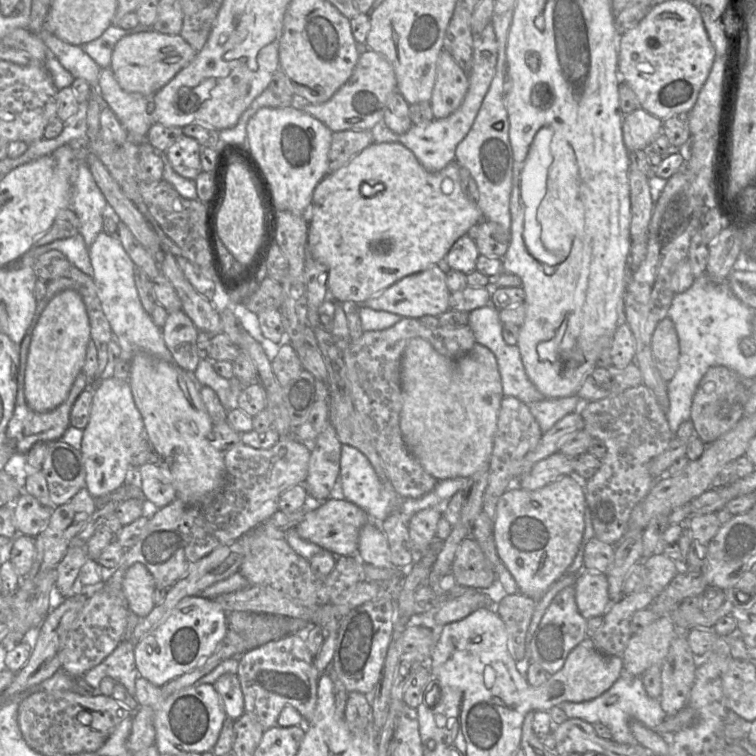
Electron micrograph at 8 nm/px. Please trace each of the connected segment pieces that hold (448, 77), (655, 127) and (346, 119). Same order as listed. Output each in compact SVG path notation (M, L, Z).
M442 50L436 63L436 78L430 99L434 118L442 119L456 111L465 97L468 86L468 75L449 53Z
M642 108L623 116L623 141L628 152L645 149L662 132L663 121Z
M358 44L360 52L358 61L349 79L326 102L310 104L298 97L293 97L292 106L306 112L325 124L332 132L344 130L372 130L376 126L383 125L382 120L389 95L397 88L396 77L391 64L381 55L371 49L363 50L362 44Z

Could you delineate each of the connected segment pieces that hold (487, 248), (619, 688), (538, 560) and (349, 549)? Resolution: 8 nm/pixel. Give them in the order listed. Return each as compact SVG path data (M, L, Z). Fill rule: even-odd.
M482 219L479 223L475 243L479 255L501 258L505 255L510 240L510 233L499 224Z
M622 672L616 682L600 696L583 702L563 702L559 707L568 718L579 718L591 724L603 723L610 729L612 740L621 744L638 744L629 728L631 719L638 720L655 731L656 727L667 717L659 700L651 698L646 693L641 677L632 676L626 672Z
M575 475L563 476L538 490L511 486L499 499L493 520L493 533L497 554L516 581L519 592L538 600L551 585L567 573L583 538L586 508L584 483Z
M336 494L308 513L297 525L296 531L303 540L313 543L333 555L350 556L356 554L359 531L369 520L370 518L364 510Z

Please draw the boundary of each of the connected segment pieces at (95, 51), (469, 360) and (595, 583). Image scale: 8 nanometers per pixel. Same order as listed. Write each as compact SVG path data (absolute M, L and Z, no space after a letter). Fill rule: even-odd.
M138 24L132 29L122 29L117 25L109 26L97 39L82 45L82 49L102 68L110 68L111 56L115 44L126 35L144 32L152 27Z
M414 337L408 341L403 351L400 381L402 409L400 412L399 426L401 435L406 447L422 468L438 481L458 477L470 478L475 473L485 470L488 470L489 472L489 463L493 451L494 437L497 431L498 414L500 411L501 401L504 398L501 376L495 355L487 347L476 342L474 347L467 354L457 359L450 359L438 353L429 341L421 337Z
M582 570L574 588L575 602L583 618L588 620L605 614L611 604L606 574Z

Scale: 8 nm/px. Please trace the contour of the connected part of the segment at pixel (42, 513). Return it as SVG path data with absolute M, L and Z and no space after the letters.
M28 493L20 494L12 503L17 532L35 538L48 525L53 508L41 504Z

